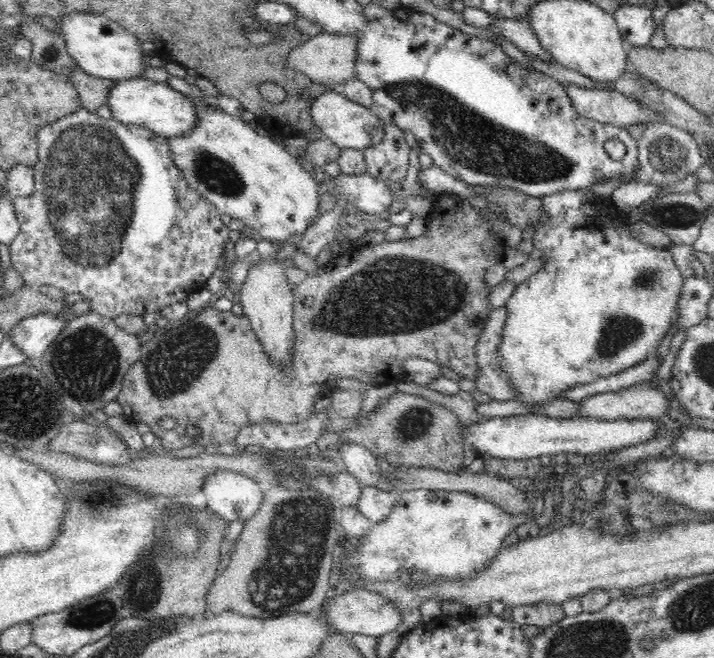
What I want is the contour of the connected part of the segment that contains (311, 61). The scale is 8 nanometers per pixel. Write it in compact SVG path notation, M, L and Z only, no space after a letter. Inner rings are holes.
M322 32L288 53L288 67L306 75L312 83L326 85L329 88L356 78L356 58L358 58L356 49L358 49L358 37Z

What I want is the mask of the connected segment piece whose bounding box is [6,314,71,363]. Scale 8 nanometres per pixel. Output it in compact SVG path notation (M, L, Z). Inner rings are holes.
M38 314L36 316L29 316L23 321L17 322L6 337L9 337L19 350L25 352L25 356L30 360L30 363L38 363L44 356L46 349L54 339L60 334L60 331L67 325L68 318L66 315L56 314Z

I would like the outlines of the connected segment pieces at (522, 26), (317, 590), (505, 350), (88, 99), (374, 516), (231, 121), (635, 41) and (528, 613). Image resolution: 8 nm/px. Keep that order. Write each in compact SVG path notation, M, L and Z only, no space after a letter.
M497 18L496 22L492 24L492 31L496 35L514 43L518 49L540 58L543 62L554 62L552 55L548 54L540 45L540 39L536 37L536 33L532 31L530 23L525 18Z
M284 486L266 490L258 513L245 521L228 566L215 578L202 616L216 617L225 611L258 619L277 618L296 612L319 614L329 597L332 553L343 542L336 515L329 501L314 490L289 490Z
M588 189L563 190L556 194L549 194L542 197L543 209L548 215L548 222L538 225L532 236L532 242L535 247L544 251L542 257L546 257L547 261L541 269L538 269L525 282L515 286L512 296L505 302L507 317L504 328L501 330L501 341L497 350L501 369L506 373L509 382L513 388L517 398L522 400L524 404L536 408L536 406L546 406L550 401L558 398L562 399L564 392L578 386L578 384L590 384L598 378L606 378L614 374L628 370L630 366L642 364L650 354L654 354L654 350L658 348L660 340L664 338L670 324L672 324L672 314L676 310L676 304L680 298L680 290L684 285L685 278L676 267L676 262L672 257L668 248L656 248L652 244L646 244L634 238L630 233L629 216L616 209L612 204L610 197L598 196L590 193Z
M75 67L68 71L70 83L77 90L81 107L95 112L102 104L106 104L109 90L118 82L91 76Z
M374 486L362 487L361 492L358 508L373 526L384 522L393 514L399 498L398 494L388 490L379 490Z
M191 97L195 102L200 119L195 124L190 136L168 138L168 147L174 164L182 173L186 184L197 190L208 202L211 202L221 214L229 214L232 219L241 220L246 226L252 226L255 236L283 244L289 236L303 233L312 226L311 222L320 216L318 203L324 189L315 172L304 166L298 157L282 148L273 136L260 136L255 129L236 115L230 115L218 108L207 107L198 97Z
M642 6L621 7L613 16L622 39L629 47L648 46L655 31L652 10Z
M536 602L526 606L516 606L512 609L512 620L520 625L545 627L553 625L560 619L565 618L563 605Z

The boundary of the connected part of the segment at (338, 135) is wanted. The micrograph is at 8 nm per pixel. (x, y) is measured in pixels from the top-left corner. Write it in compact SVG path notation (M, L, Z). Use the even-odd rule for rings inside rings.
M327 90L324 94L317 96L309 106L309 113L313 124L320 129L324 138L328 138L340 147L340 149L359 149L382 142L384 138L383 121L373 108L366 108L361 104L348 100L343 94Z

